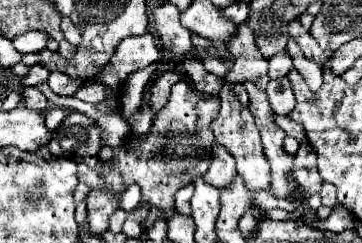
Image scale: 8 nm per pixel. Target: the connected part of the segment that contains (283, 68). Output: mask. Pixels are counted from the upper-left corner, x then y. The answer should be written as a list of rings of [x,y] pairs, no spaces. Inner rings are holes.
[[[287,51],[277,53],[275,57],[269,59],[269,77],[271,79],[281,79],[281,77],[285,77],[289,73],[291,67],[293,67],[293,61],[291,61],[289,53]]]

